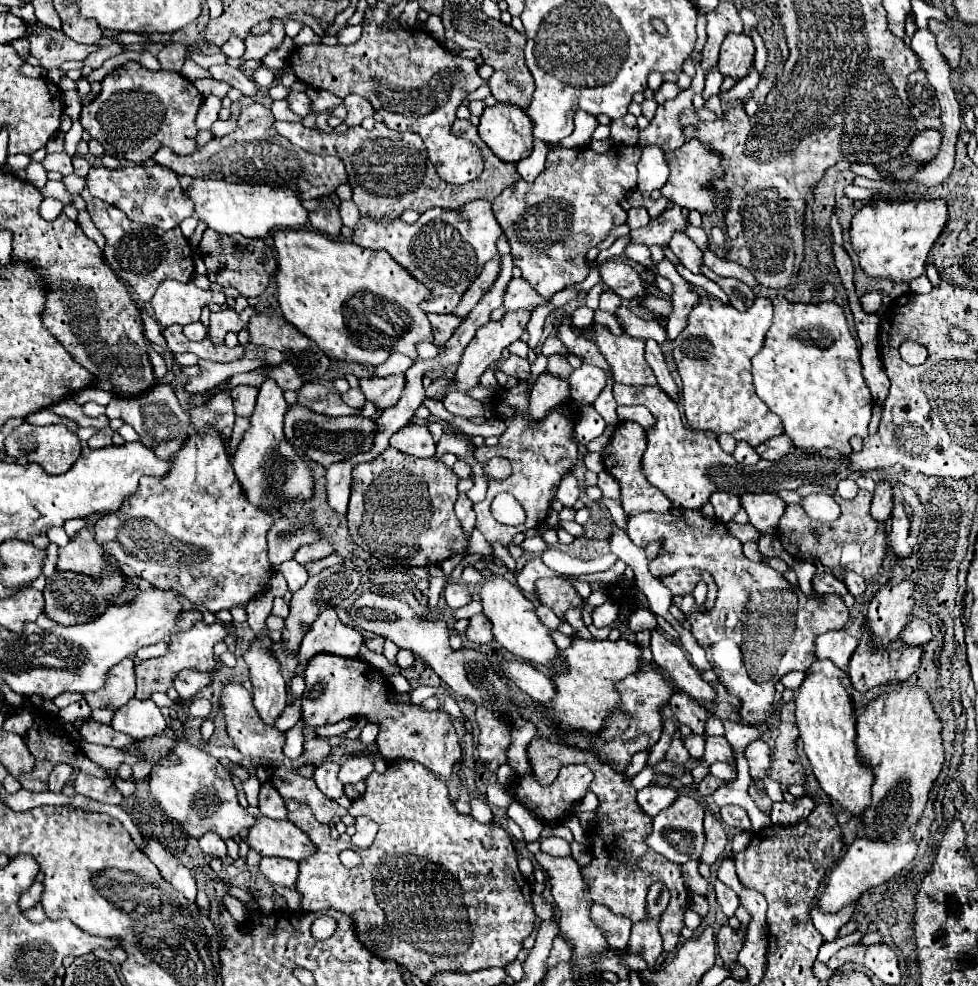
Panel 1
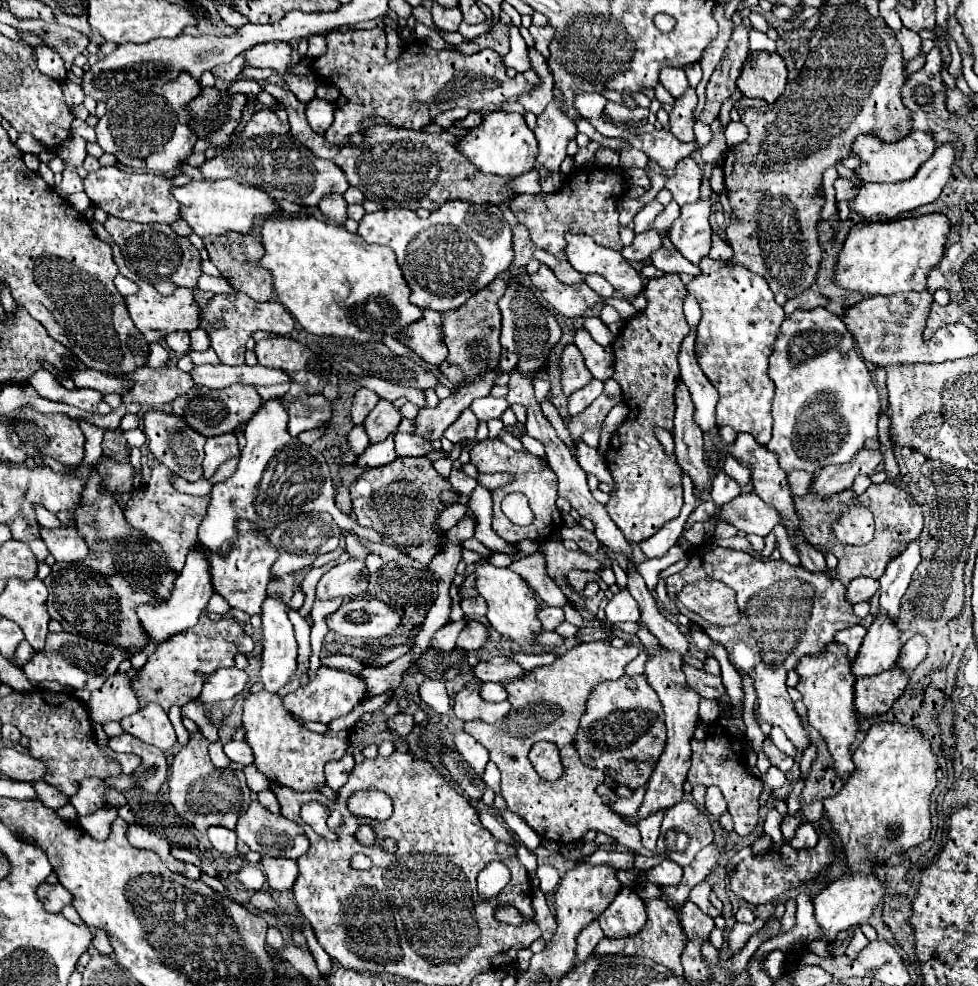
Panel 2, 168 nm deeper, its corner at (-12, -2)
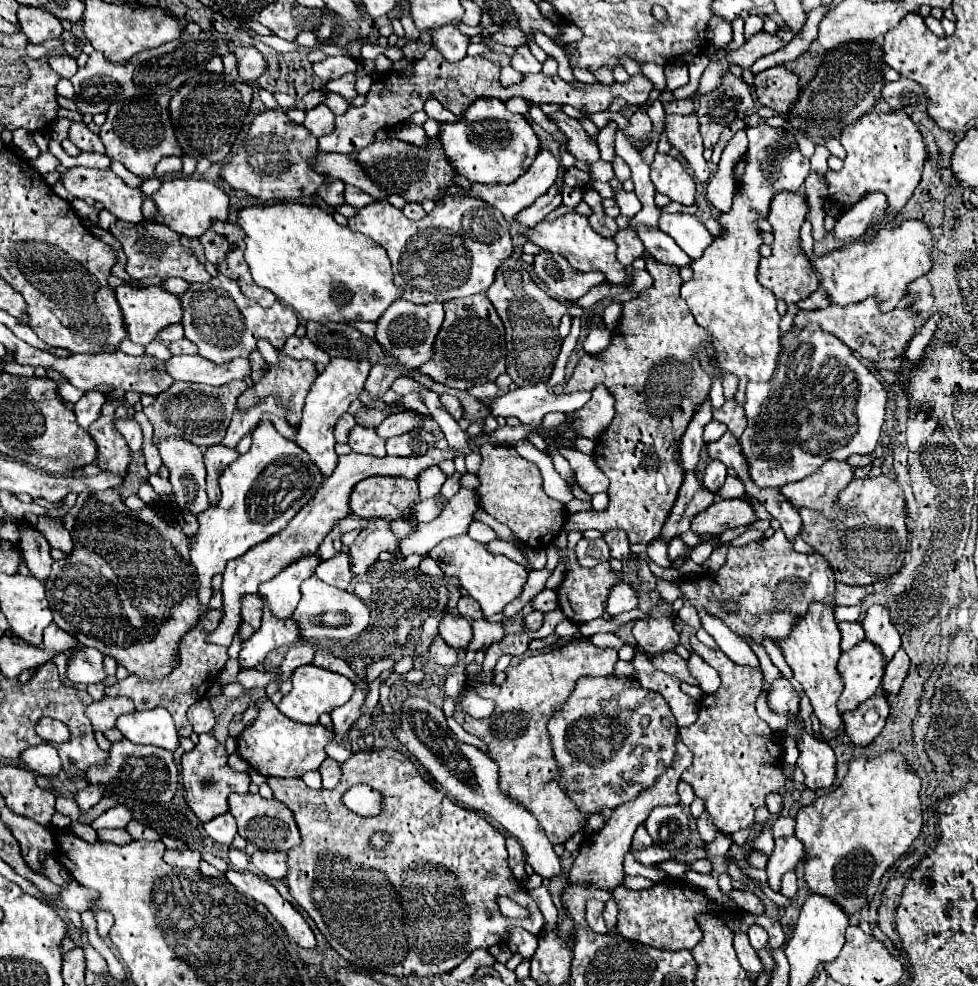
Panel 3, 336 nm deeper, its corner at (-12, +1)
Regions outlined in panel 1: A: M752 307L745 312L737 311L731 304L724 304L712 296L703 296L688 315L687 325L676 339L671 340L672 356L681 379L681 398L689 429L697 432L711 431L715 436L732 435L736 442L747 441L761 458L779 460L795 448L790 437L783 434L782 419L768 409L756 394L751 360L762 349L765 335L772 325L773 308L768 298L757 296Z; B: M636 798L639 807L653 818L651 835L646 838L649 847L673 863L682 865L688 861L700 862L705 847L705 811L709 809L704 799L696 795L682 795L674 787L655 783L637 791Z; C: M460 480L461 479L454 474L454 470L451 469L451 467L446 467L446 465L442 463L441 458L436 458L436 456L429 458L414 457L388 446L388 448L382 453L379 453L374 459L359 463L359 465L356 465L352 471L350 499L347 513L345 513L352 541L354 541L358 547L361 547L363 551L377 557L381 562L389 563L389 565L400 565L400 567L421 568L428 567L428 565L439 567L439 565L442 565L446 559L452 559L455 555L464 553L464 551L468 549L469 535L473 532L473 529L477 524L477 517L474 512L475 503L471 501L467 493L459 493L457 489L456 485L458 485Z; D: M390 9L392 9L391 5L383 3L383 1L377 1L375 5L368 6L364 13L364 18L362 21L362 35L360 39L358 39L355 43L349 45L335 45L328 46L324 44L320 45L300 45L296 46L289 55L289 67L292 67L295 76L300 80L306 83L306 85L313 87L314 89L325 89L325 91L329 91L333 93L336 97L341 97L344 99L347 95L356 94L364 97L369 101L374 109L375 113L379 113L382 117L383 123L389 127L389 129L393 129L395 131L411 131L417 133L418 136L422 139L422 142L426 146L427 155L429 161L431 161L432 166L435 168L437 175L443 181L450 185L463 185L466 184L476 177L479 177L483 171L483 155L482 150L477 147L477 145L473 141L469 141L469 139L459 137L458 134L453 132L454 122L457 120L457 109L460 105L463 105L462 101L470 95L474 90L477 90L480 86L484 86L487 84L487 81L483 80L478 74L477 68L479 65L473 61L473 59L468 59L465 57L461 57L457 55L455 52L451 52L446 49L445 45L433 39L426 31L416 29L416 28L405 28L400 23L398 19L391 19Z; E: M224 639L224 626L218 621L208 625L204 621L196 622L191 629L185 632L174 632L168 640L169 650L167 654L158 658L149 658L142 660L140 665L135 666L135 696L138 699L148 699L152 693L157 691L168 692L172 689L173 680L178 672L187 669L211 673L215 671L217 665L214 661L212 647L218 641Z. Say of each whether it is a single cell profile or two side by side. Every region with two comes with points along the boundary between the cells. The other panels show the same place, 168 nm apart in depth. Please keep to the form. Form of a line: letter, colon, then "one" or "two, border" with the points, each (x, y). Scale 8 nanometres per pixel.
A: two, border (782, 434), (768, 438), (755, 448)
B: two, border (680, 794), (667, 806), (653, 818)
C: two, border (459, 493), (455, 500), (454, 511), (462, 529), (468, 535)
D: one
E: one

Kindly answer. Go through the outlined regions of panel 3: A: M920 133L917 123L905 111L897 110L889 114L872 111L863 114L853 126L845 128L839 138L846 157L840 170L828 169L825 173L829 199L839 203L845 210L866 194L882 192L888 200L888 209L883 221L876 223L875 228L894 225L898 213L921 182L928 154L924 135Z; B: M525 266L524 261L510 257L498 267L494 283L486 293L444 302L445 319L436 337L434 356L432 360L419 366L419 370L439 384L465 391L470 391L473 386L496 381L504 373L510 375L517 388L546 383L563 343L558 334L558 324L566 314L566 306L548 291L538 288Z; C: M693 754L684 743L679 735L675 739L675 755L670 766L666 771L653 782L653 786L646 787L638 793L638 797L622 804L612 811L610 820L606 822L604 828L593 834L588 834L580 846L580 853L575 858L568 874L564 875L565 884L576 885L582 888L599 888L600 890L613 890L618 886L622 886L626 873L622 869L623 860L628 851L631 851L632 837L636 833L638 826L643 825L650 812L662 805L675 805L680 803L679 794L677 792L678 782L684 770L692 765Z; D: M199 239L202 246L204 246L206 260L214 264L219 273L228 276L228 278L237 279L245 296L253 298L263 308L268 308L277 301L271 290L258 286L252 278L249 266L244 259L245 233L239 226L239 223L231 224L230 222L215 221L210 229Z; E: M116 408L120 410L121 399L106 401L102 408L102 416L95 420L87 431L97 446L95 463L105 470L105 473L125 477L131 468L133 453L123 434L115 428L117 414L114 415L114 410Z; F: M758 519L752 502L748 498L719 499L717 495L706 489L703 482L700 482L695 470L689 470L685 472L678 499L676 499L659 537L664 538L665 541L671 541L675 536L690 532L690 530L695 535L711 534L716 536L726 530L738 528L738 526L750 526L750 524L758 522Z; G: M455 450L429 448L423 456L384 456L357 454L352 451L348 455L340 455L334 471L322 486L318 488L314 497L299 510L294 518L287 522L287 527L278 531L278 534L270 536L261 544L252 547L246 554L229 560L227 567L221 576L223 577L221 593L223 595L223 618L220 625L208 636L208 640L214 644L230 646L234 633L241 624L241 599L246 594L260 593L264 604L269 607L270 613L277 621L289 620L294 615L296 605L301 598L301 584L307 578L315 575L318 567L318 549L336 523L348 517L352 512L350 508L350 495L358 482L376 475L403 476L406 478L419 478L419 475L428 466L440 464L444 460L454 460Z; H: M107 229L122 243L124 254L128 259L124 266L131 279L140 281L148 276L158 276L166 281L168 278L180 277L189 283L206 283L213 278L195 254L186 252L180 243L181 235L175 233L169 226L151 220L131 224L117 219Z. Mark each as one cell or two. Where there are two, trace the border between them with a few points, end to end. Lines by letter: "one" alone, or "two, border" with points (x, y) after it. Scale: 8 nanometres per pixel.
A: one
B: two, border (486, 293), (487, 298), (502, 322), (504, 330), (504, 346), (506, 350), (505, 372)
C: one
D: one
E: one
F: two, border (718, 498), (691, 520), (691, 529)
G: two, border (317, 553), (300, 557), (269, 579), (262, 581), (258, 585), (259, 592)
H: one

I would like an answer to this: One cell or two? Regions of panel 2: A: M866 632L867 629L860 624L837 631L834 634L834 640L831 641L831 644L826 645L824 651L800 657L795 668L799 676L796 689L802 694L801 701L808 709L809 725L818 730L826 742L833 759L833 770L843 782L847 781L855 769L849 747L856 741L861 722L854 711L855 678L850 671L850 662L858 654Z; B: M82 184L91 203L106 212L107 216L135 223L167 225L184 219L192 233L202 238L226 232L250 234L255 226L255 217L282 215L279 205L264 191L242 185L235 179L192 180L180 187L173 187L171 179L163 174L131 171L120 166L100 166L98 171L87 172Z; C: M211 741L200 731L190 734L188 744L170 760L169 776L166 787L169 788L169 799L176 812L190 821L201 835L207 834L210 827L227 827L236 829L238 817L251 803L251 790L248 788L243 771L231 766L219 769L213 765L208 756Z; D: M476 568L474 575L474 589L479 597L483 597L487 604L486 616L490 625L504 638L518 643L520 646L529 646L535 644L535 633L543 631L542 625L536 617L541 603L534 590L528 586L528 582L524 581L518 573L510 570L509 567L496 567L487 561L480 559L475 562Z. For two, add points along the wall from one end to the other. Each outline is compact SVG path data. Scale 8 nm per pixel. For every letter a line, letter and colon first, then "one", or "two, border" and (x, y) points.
A: two, border (834, 640), (845, 646), (847, 657), (850, 660)
B: two, border (173, 187), (172, 195), (179, 205), (178, 213), (180, 218)
C: one
D: one

